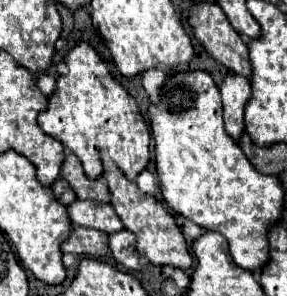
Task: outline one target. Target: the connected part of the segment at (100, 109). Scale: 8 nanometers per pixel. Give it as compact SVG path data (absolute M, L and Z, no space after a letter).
M78 42L64 58L68 74L58 76L56 92L48 96L48 106L38 114L40 128L60 140L78 156L86 176L102 174L100 156L106 154L124 174L134 180L150 160L150 130L134 98L112 80L108 68L88 42Z

